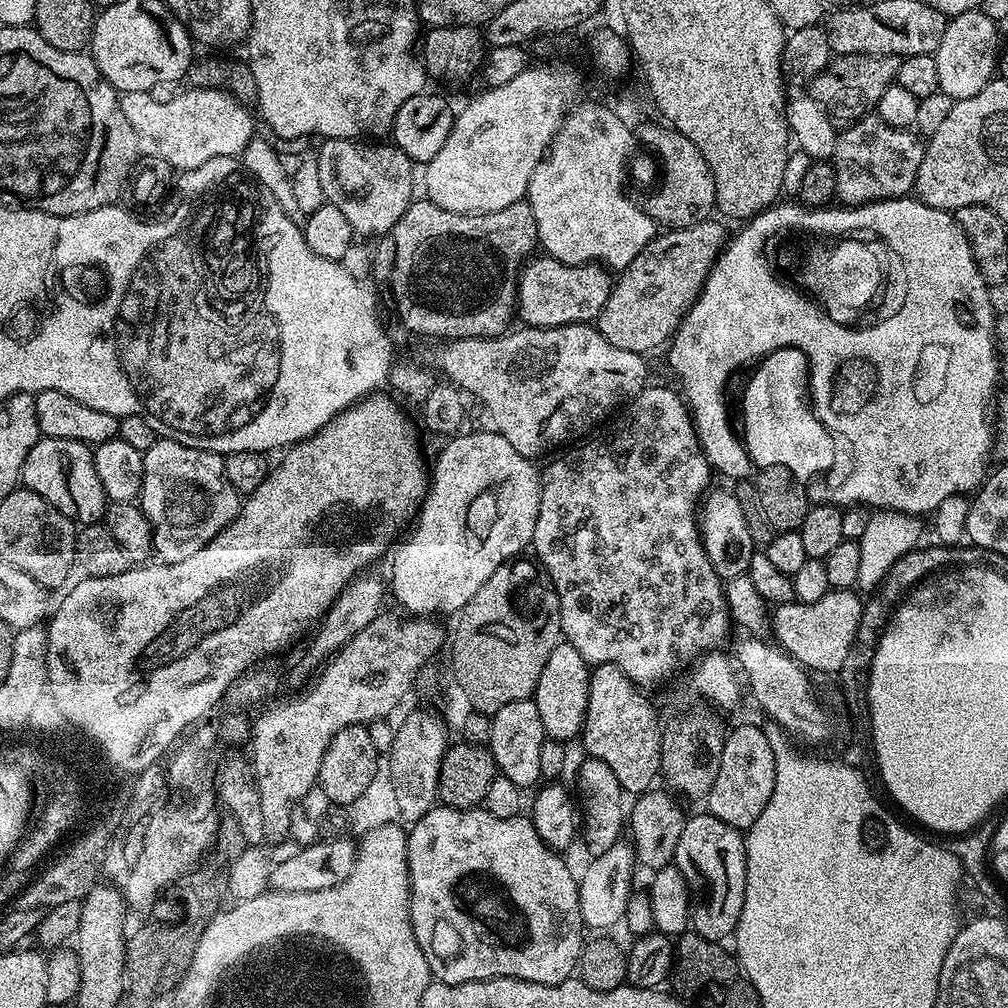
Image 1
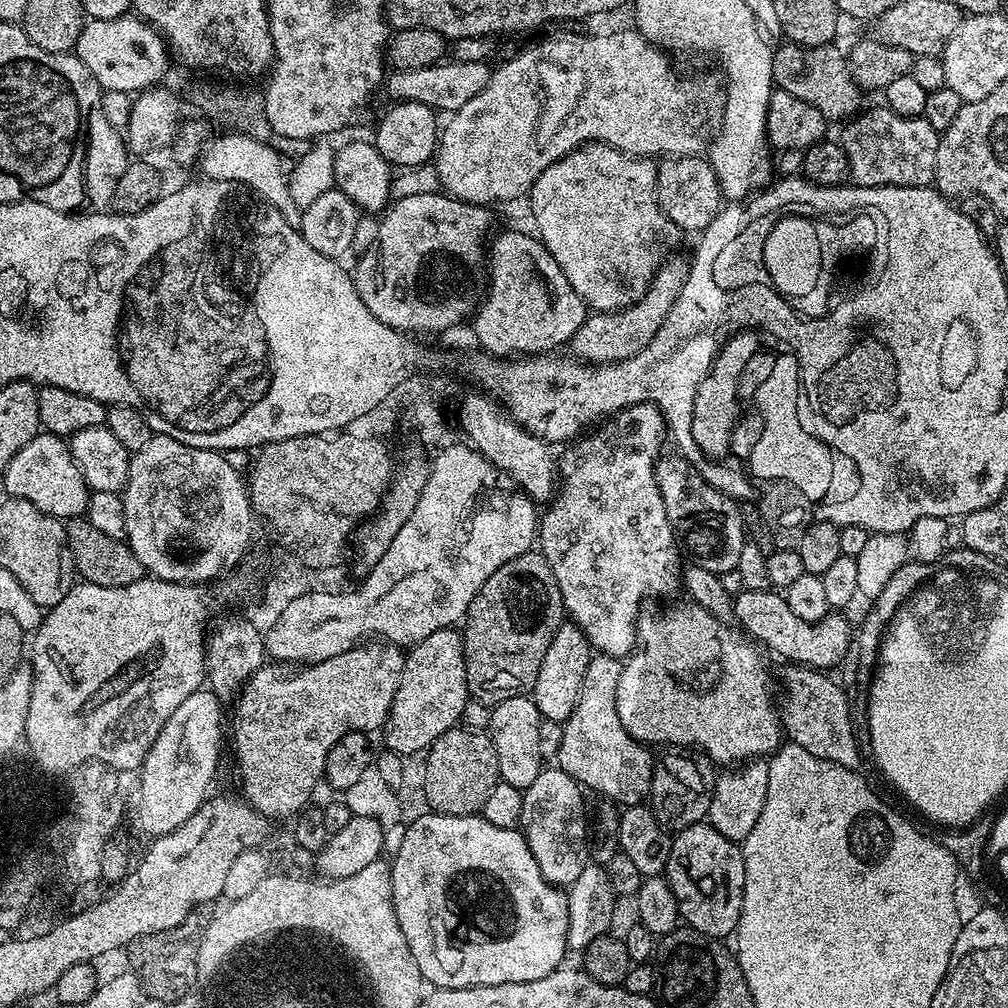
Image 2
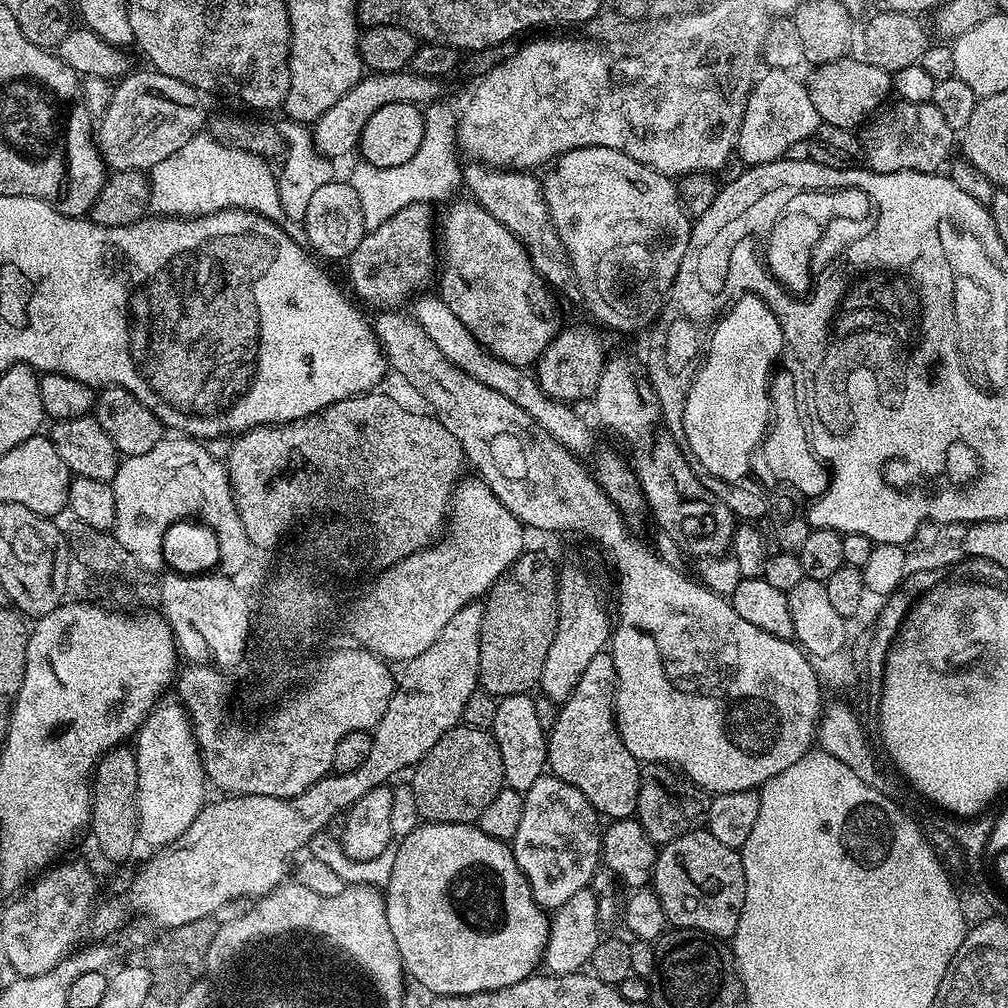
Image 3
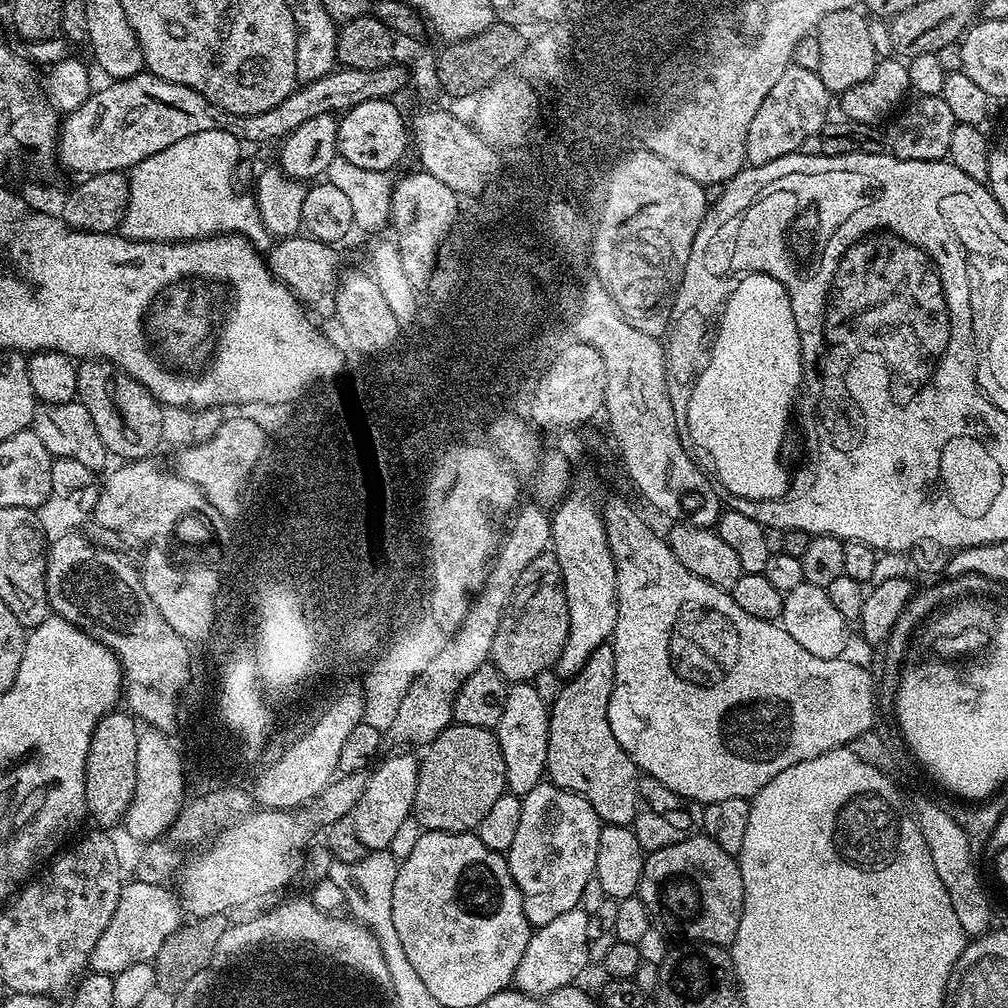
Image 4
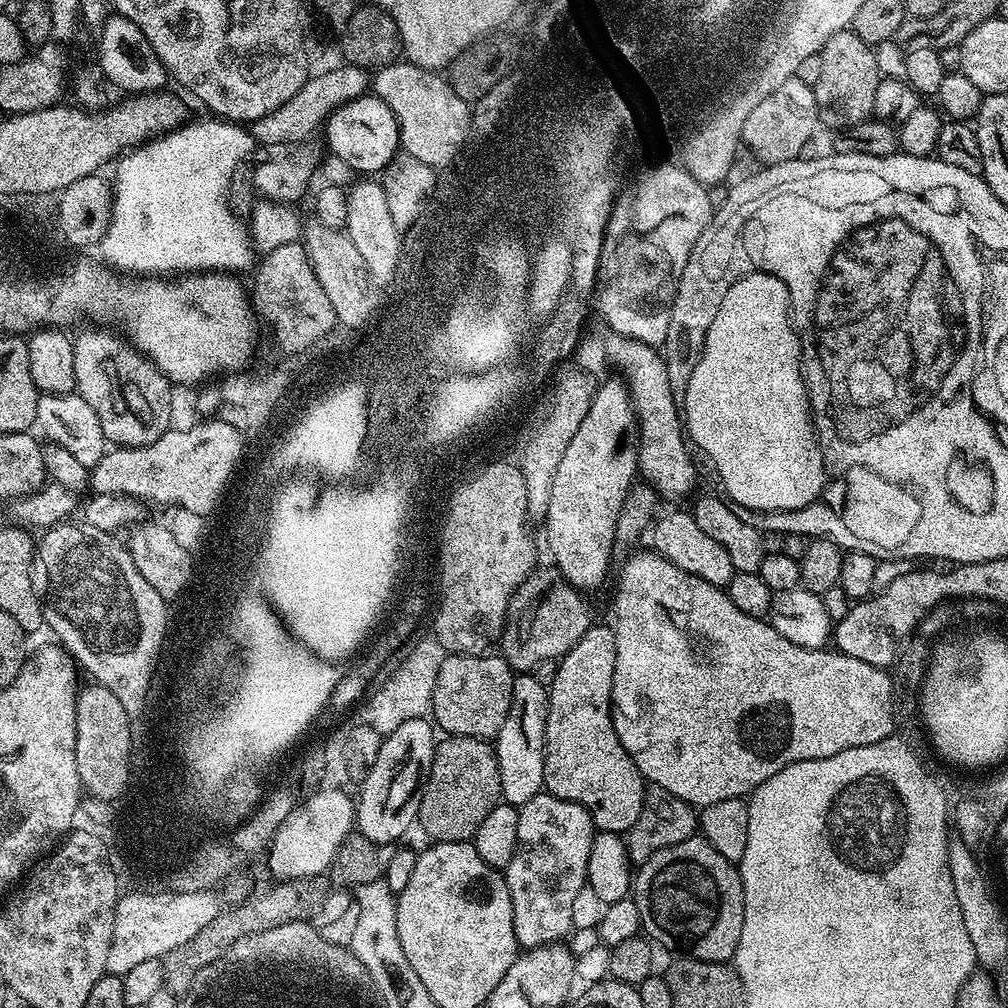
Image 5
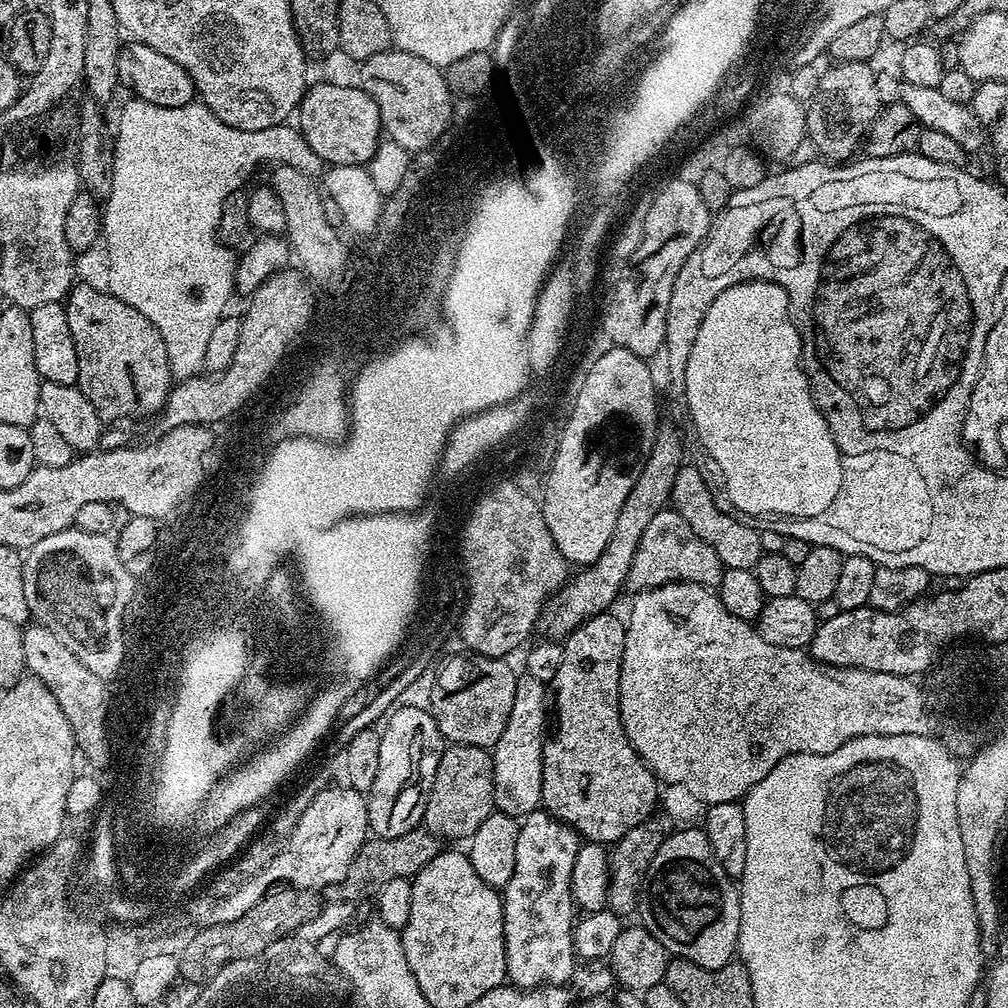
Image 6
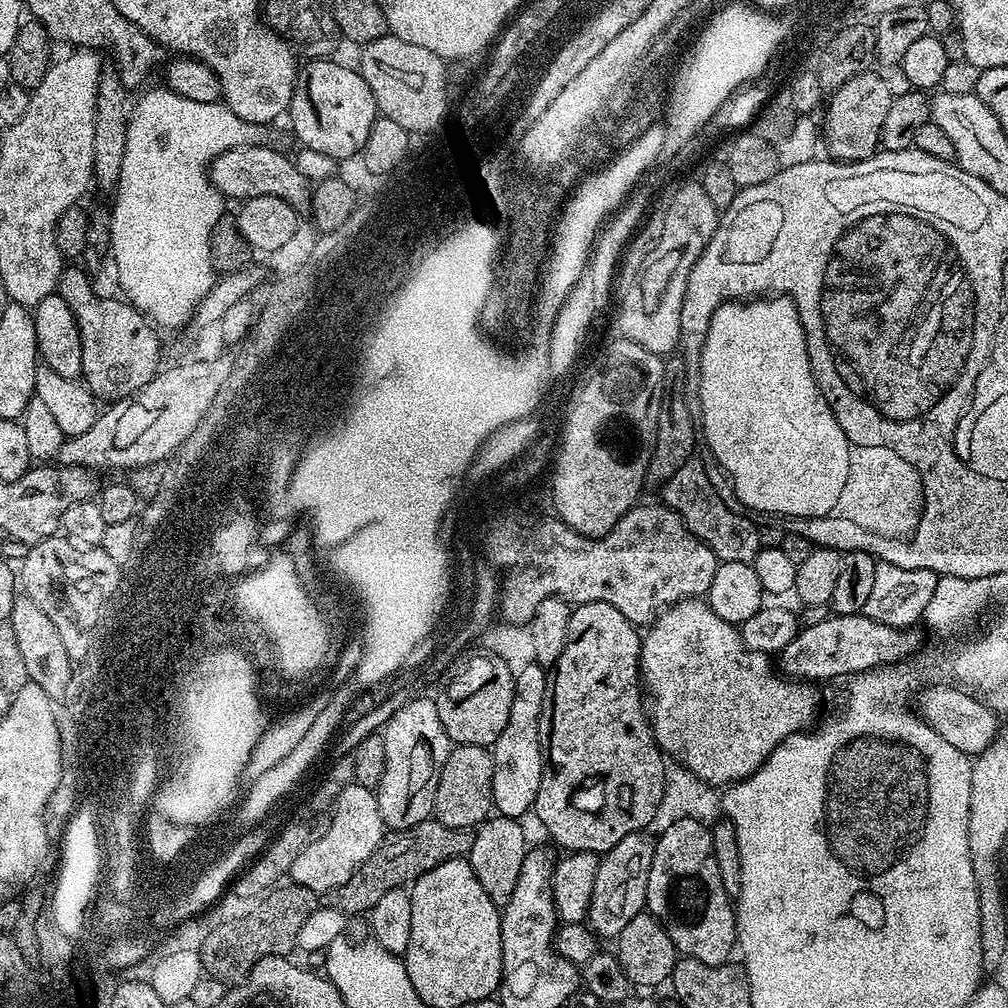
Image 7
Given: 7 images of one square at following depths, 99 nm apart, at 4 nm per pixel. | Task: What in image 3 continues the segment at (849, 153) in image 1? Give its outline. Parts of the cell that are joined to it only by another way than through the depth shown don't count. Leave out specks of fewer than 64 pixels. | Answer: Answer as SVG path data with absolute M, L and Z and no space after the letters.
M897 103L898 106L892 110L883 109L872 119L869 119L860 132L860 144L862 154L867 167L878 173L896 172L936 172L944 162L949 159L949 152L956 139L953 131L942 112L932 103Z

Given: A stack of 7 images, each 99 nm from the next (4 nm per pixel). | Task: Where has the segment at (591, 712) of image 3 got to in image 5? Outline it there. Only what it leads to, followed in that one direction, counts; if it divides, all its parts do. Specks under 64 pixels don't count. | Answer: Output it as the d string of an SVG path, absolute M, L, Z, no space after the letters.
M600 622L582 634L582 638L556 664L554 682L548 687L548 713L544 731L544 788L551 796L580 804L601 832L626 834L642 814L646 781L638 766L626 754L612 725L612 687L616 665L616 633Z

